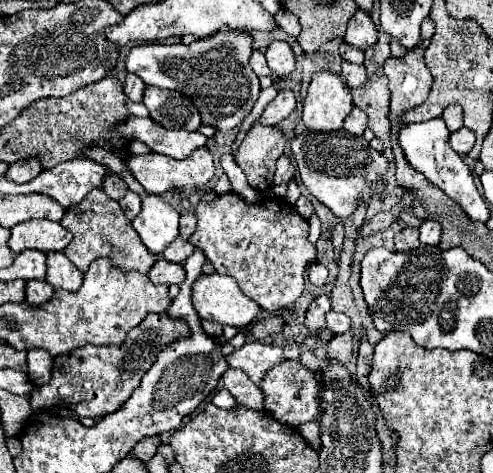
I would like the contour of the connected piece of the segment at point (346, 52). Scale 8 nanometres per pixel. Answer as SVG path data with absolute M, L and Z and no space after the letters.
M346 43L340 45L340 55L344 61L350 61L350 63L358 63L362 65L364 63L364 53L360 49L354 49L354 47L346 47Z

